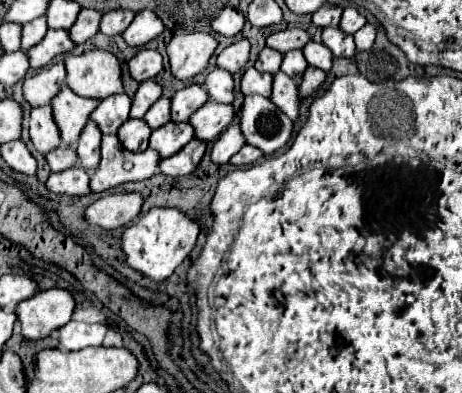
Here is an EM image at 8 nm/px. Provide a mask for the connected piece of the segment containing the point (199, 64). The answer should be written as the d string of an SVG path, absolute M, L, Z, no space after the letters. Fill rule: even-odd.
M209 32L175 34L167 46L173 76L179 80L187 80L199 72L205 72L215 48L217 40Z

